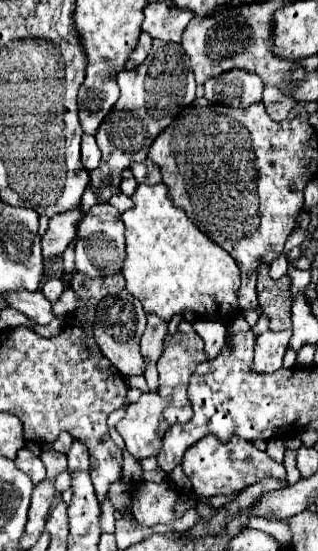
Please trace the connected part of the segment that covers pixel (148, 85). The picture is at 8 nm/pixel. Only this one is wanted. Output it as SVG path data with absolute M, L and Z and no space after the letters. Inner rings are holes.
M153 39L153 47L147 59L133 71L119 71L117 83L121 97L107 113L107 119L103 119L95 135L101 149L101 163L95 171L89 171L91 185L101 203L107 203L111 195L121 193L121 173L135 161L147 161L147 151L155 137L165 127L169 127L169 123L179 115L183 107L195 99L195 79L191 75L181 43L163 43L161 39ZM107 177L111 183L105 183Z

